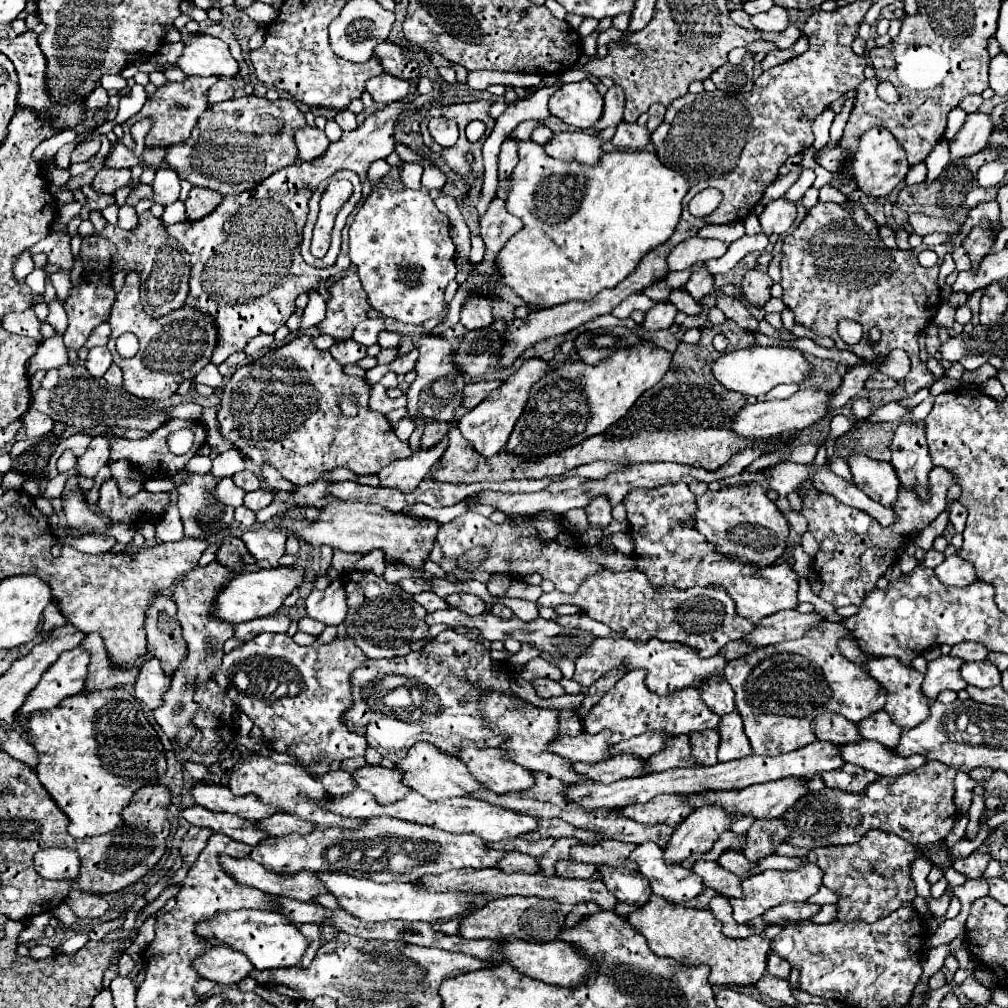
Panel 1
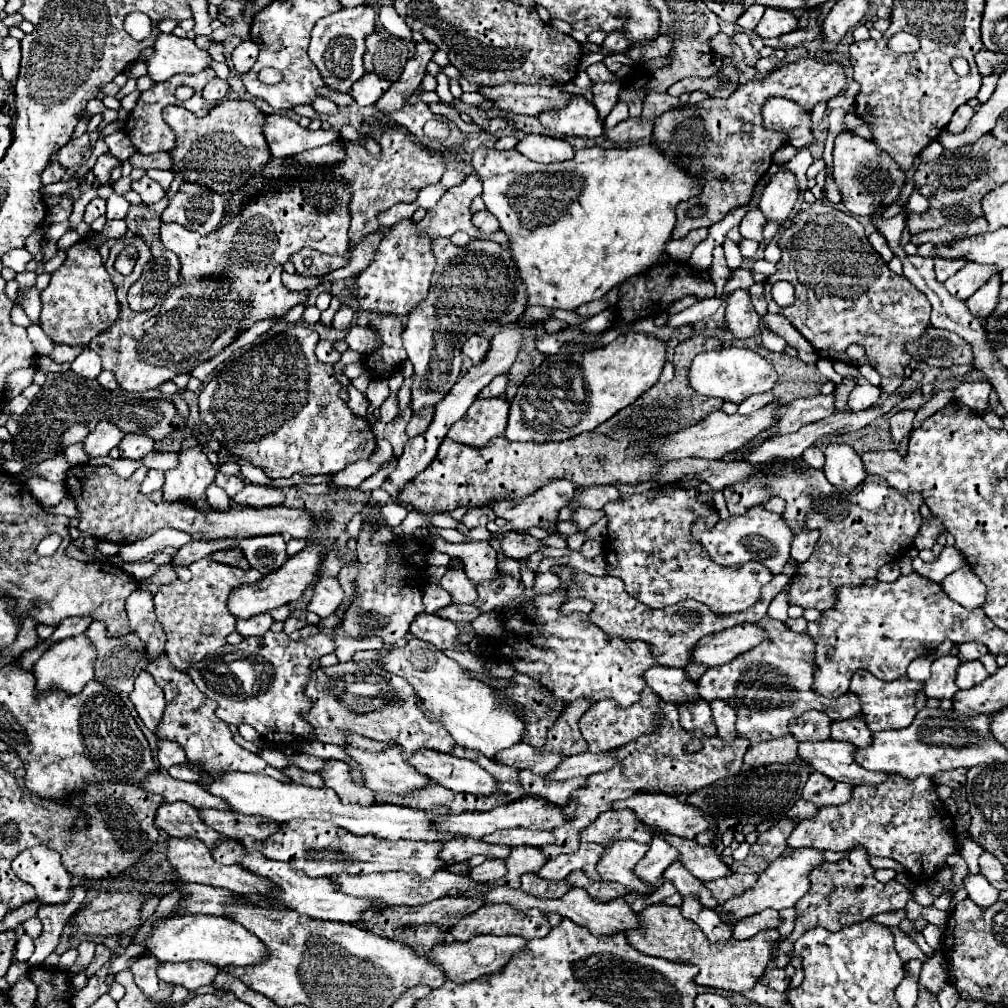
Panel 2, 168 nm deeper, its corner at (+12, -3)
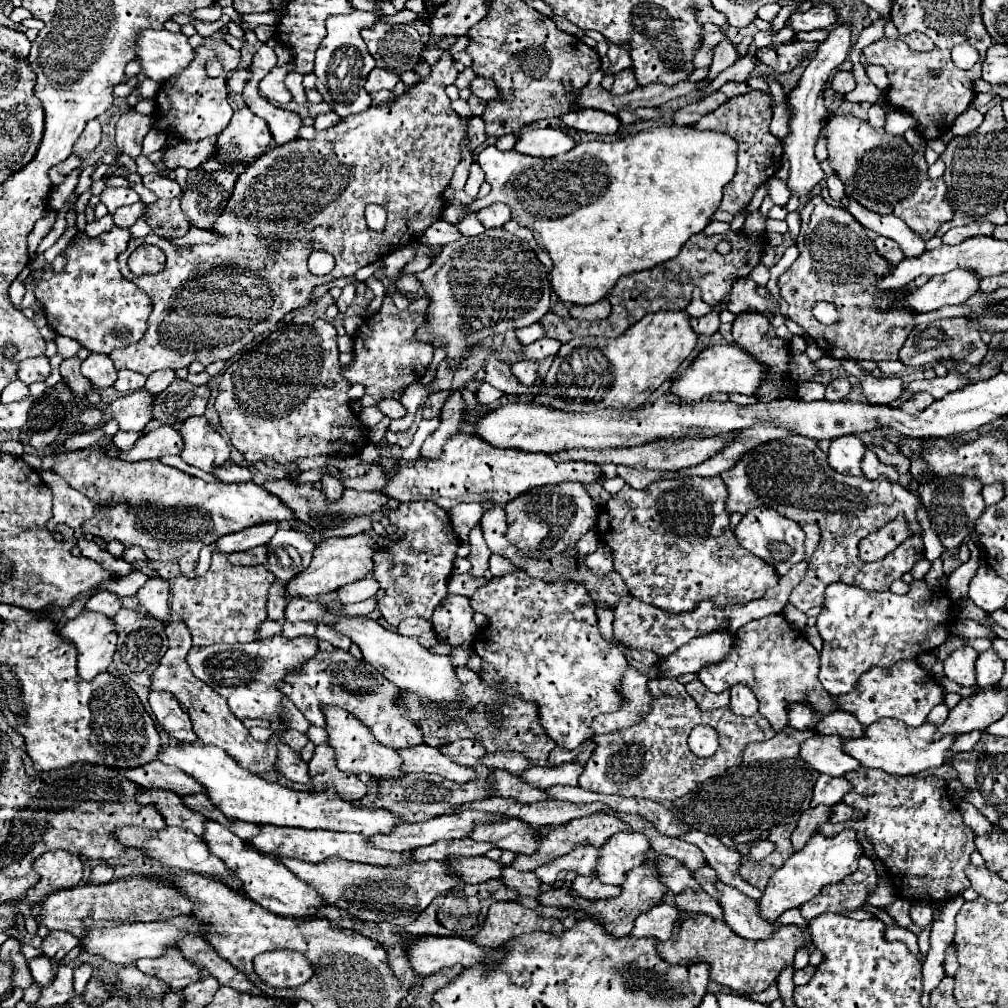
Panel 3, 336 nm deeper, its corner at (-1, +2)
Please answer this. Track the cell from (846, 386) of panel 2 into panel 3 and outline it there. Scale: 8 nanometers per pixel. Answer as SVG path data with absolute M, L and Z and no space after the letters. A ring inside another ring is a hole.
M838 377L834 379L828 387L826 387L826 401L842 401L846 399L850 393L850 381L846 377Z

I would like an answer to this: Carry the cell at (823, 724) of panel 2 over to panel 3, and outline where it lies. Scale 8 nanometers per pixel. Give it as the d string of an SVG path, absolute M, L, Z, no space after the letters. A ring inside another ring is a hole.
M790 703L790 707L786 707L788 711L788 725L794 729L808 729L812 725L812 709L804 703Z

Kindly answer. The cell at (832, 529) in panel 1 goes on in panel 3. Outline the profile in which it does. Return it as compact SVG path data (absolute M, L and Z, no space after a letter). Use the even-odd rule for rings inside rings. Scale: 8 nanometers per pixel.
M790 435L786 439L774 439L746 451L734 467L720 475L728 487L726 511L746 515L756 507L770 507L780 515L796 523L816 523L820 527L820 543L810 557L804 579L794 587L790 603L798 611L808 611L810 607L820 607L824 601L824 589L834 583L854 585L866 591L888 591L892 581L908 573L916 561L924 559L924 543L920 535L920 525L916 521L918 497L898 483L888 479L862 479L852 475L842 475L828 467L826 453L820 451L816 439L802 439L800 435ZM898 513L910 519L910 529L914 537L894 549L886 559L878 563L862 563L858 559L858 543L868 533L878 531L878 527L892 521Z

